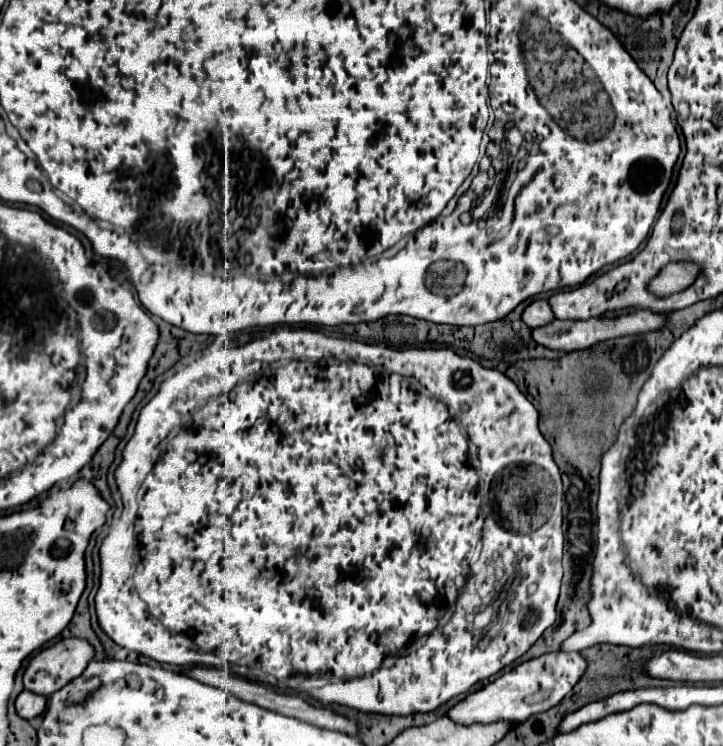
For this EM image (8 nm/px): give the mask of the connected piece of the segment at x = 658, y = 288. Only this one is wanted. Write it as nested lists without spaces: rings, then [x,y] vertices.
[[[693,260],[669,262],[647,284],[647,290],[659,298],[671,296],[671,294],[677,294],[677,292],[689,288],[699,276],[701,276],[701,266]]]

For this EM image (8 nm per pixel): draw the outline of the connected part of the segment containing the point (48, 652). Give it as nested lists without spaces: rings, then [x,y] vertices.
[[[63,638],[57,644],[41,650],[37,656],[31,658],[25,670],[25,676],[23,676],[23,684],[27,690],[35,694],[51,696],[53,692],[69,684],[73,678],[77,678],[87,668],[87,664],[93,660],[93,656],[95,656],[95,648],[85,638]]]

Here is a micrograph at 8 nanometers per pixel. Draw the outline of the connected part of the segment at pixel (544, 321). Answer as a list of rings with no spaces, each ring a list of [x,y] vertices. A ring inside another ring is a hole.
[[[535,300],[531,302],[525,312],[523,312],[523,322],[531,328],[541,328],[541,326],[547,326],[555,320],[555,314],[549,306],[547,300]]]

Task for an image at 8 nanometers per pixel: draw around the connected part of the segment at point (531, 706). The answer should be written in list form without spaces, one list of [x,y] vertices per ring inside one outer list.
[[[549,652],[505,672],[497,680],[489,682],[485,688],[469,694],[447,714],[451,718],[457,718],[457,722],[497,722],[497,718],[505,718],[519,724],[537,712],[545,712],[557,706],[581,680],[585,668],[587,660],[581,656],[581,652]]]

